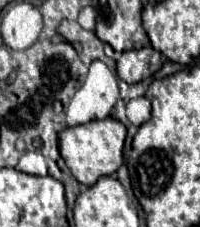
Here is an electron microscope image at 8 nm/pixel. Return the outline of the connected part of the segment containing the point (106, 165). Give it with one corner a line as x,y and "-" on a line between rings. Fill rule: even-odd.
107,117
95,119
85,125
67,127
59,133
59,153
65,159
73,177
83,185
95,185
99,177
113,175
123,165
123,143
125,143
127,129
121,121

